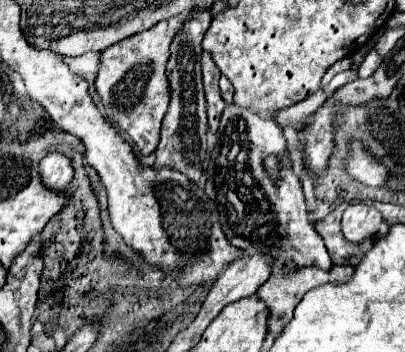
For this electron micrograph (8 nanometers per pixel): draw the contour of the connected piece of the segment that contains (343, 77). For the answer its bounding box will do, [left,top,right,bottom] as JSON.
[324,66,358,96]

